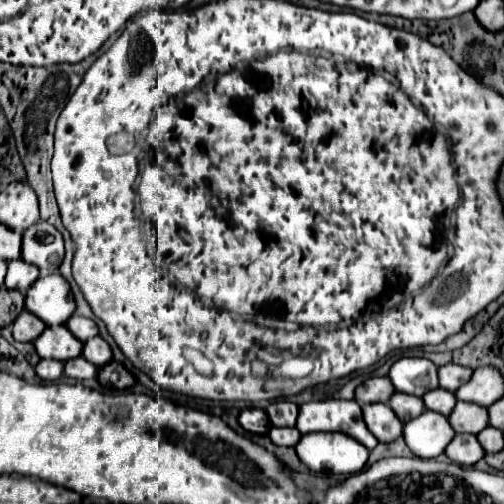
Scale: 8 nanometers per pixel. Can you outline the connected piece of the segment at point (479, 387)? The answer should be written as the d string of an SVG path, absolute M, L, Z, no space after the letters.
M477 368L471 380L455 390L455 396L457 400L489 408L503 396L503 378L499 376L499 372L495 372L495 368Z

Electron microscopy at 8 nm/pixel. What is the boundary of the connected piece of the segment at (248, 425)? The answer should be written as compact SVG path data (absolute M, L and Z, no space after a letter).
M245 408L239 414L239 424L243 430L252 434L267 434L271 428L271 422L267 420L265 410L261 410L261 408Z

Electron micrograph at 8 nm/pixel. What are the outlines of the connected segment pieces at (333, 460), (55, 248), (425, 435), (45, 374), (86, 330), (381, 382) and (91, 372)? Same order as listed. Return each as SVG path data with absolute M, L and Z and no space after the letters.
M337 432L303 434L295 450L309 470L331 474L357 474L369 458L363 444Z
M47 222L33 224L23 234L21 258L45 274L57 272L63 262L63 236Z
M425 410L421 416L403 426L405 444L419 458L437 458L443 454L443 448L447 448L453 436L455 432L451 432L447 418L431 410Z
M41 360L37 366L35 366L35 372L41 380L45 382L53 382L53 380L59 380L63 376L63 362L59 360Z
M71 316L71 320L67 322L67 328L73 332L75 338L79 338L81 342L87 342L89 338L95 338L99 334L97 330L97 324L89 318L83 318L83 316Z
M369 378L355 390L355 400L359 404L373 404L373 402L387 402L393 396L395 388L389 378Z
M79 356L77 360L65 362L65 376L75 380L89 380L97 376L97 366L93 366L91 362L83 360L83 356Z

